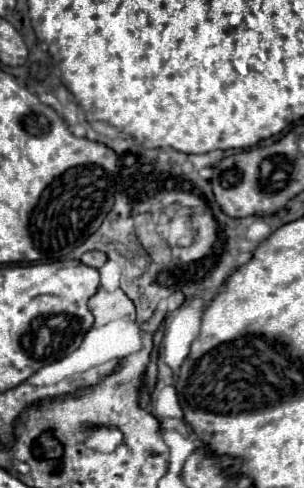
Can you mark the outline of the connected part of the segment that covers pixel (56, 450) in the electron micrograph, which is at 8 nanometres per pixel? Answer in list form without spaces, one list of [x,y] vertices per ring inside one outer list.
[[[45,431],[37,439],[39,445],[33,447],[33,455],[37,459],[61,459],[63,457],[63,447],[61,443],[53,437],[51,431]]]

